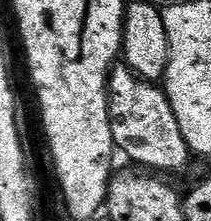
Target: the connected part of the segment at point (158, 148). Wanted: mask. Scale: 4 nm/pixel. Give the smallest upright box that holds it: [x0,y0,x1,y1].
[108,66,192,174]

